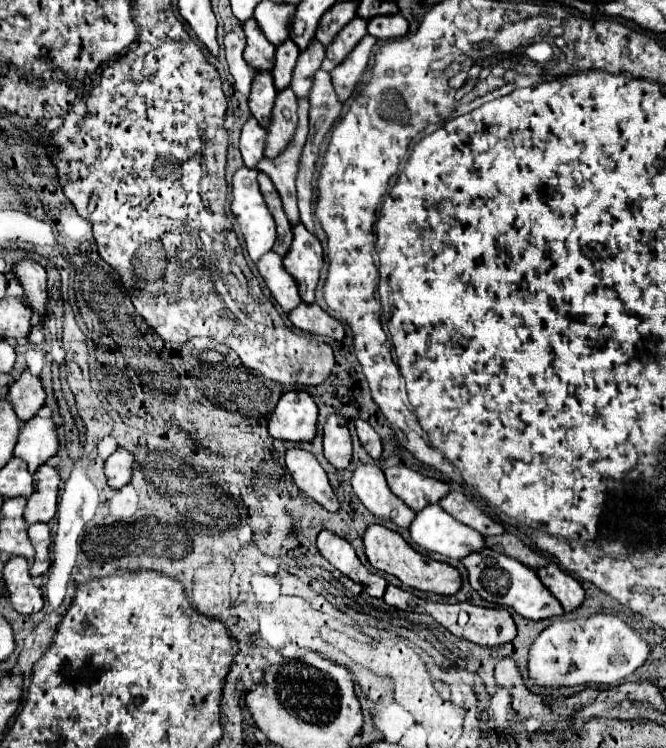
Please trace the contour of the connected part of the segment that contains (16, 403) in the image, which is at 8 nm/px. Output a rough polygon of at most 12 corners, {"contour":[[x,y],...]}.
{"contour":[[29,371],[9,387],[19,421],[31,419],[45,401],[39,377]]}

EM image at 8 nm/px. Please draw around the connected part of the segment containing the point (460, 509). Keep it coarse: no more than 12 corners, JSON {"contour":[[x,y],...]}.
{"contour":[[451,491],[439,505],[481,535],[501,535],[503,525]]}

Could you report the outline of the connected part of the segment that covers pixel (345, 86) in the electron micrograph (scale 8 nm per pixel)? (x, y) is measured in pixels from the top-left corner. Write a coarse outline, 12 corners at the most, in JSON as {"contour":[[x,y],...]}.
{"contour":[[365,37],[329,73],[339,101],[353,93],[377,39]]}

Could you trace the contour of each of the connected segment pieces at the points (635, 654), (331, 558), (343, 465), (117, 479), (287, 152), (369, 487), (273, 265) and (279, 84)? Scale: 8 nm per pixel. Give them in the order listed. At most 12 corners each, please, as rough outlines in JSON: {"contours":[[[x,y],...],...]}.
{"contours":[[[619,617],[553,619],[533,641],[545,689],[617,685],[649,645]],[[321,531],[321,555],[371,597],[383,597],[387,581],[373,575],[355,549],[331,531]],[[339,413],[323,431],[325,459],[335,469],[351,463],[351,435]],[[117,449],[105,465],[109,487],[121,489],[133,475],[133,453]],[[299,97],[299,123],[291,143],[263,157],[257,171],[273,181],[287,219],[299,221],[295,177],[307,139],[309,103]],[[357,467],[355,495],[375,517],[403,529],[415,511],[393,495],[379,467]],[[269,251],[257,271],[275,301],[289,313],[299,301],[283,259]],[[291,39],[275,51],[277,89],[289,87],[299,47]]]}

